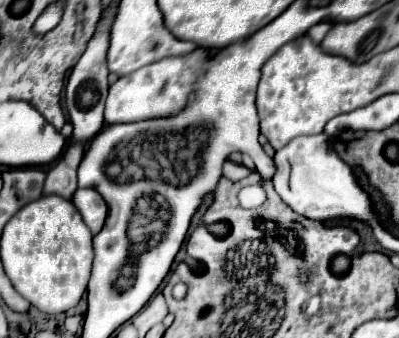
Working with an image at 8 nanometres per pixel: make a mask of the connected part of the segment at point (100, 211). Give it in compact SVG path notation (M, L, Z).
M77 189L73 195L73 203L79 209L83 221L91 229L93 235L97 235L105 223L107 217L107 203L95 189Z

